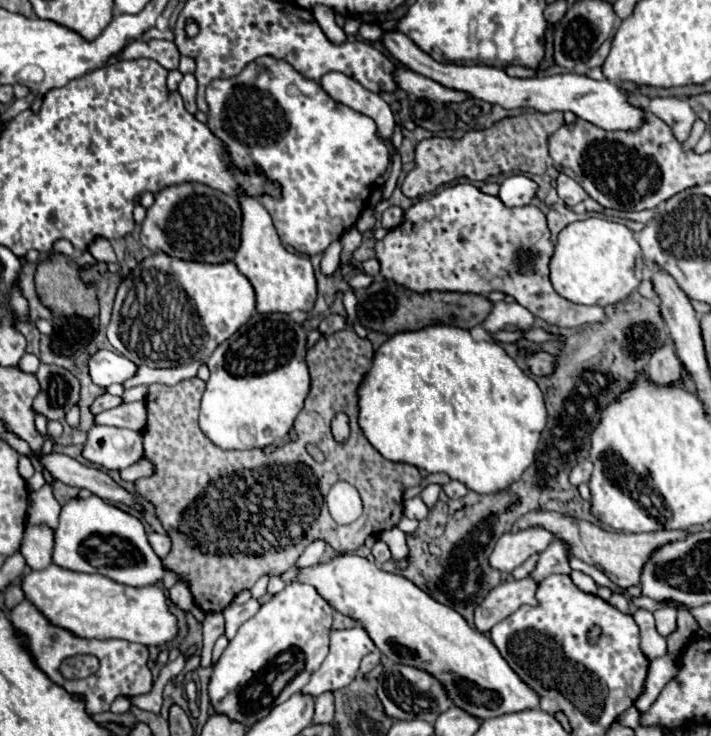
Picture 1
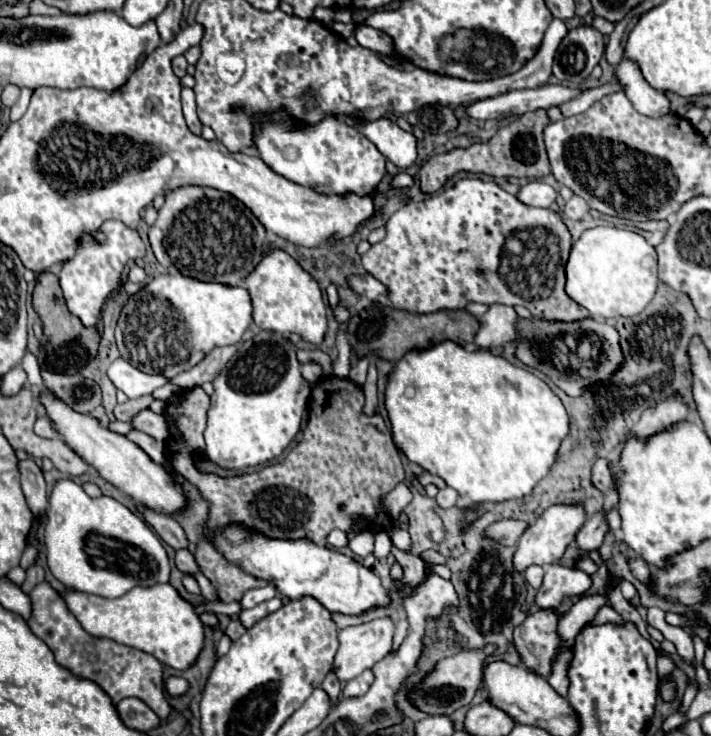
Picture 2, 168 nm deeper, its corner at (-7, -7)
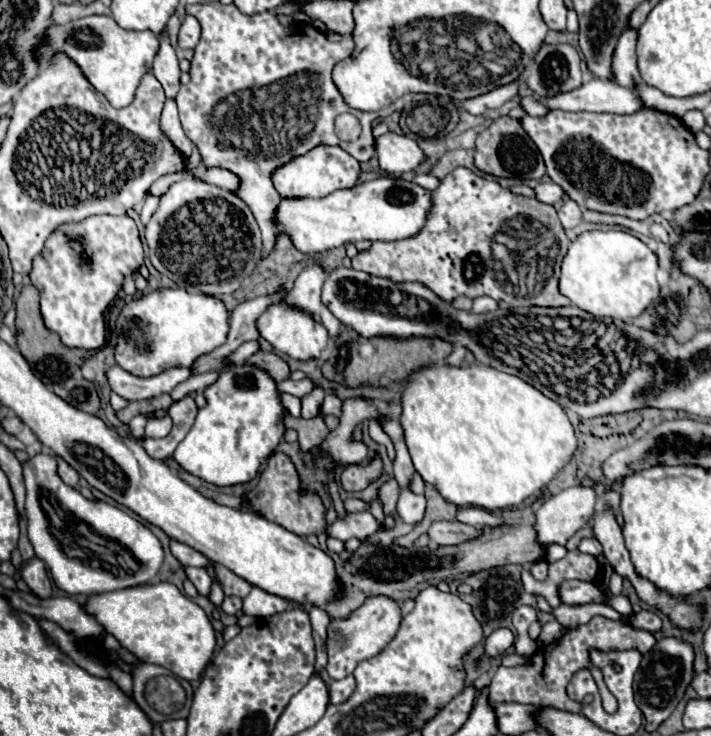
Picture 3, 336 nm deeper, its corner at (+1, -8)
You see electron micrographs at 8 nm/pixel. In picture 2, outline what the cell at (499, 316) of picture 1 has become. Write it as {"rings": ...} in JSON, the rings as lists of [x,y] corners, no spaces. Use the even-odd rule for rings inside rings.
{"rings":[[[490,305],[488,313],[480,317],[480,331],[476,333],[474,343],[480,349],[498,349],[516,339],[520,339],[520,333],[514,307]]]}

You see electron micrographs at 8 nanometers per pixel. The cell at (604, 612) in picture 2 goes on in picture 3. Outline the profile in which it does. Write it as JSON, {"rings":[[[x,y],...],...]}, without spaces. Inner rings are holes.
{"rings":[[[552,620],[552,622],[548,622],[548,624],[542,626],[540,644],[552,644],[552,642],[556,640],[556,636],[560,636],[560,634],[564,634],[564,632],[566,632],[566,628],[564,628],[560,622]]]}

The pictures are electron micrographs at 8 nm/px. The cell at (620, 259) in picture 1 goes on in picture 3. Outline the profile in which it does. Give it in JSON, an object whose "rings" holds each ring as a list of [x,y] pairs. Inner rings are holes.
{"rings":[[[592,230],[580,234],[562,260],[560,292],[580,310],[620,320],[638,318],[660,294],[656,282],[658,256],[624,230]]]}

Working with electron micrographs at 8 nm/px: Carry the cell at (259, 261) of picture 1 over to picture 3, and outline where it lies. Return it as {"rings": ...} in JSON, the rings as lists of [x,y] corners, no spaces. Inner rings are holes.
{"rings":[[[284,302],[272,304],[272,308],[268,308],[268,312],[264,312],[264,316],[260,316],[258,332],[276,350],[288,354],[294,360],[320,358],[322,350],[328,344],[328,332],[322,324],[314,322],[312,316],[308,316],[308,312],[296,312],[296,308],[288,308],[288,304],[284,304]]]}

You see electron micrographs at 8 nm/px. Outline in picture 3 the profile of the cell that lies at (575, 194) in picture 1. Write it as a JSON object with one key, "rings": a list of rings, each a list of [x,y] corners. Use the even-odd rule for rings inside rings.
{"rings":[[[574,200],[564,202],[564,206],[558,210],[558,216],[560,216],[560,222],[564,228],[574,228],[582,222],[582,210]]]}

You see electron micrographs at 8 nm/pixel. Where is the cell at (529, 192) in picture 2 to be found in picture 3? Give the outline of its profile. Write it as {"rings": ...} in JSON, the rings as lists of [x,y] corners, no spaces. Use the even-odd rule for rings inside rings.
{"rings":[[[552,180],[550,182],[540,182],[534,190],[536,190],[536,198],[544,204],[556,204],[564,196],[564,190]]]}

